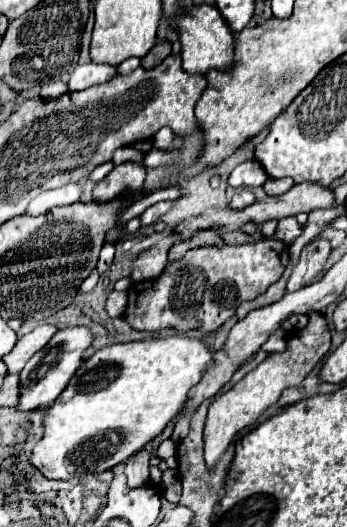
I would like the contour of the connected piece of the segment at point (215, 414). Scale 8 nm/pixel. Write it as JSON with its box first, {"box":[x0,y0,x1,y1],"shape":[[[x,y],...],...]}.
{"box":[204,313,330,469],"shape":[[[310,313],[310,321],[304,329],[296,331],[288,339],[288,349],[282,353],[272,353],[268,355],[254,371],[250,371],[242,381],[238,381],[232,389],[226,393],[218,395],[210,409],[208,409],[208,419],[206,419],[206,429],[204,429],[204,455],[206,455],[206,465],[212,469],[220,457],[226,453],[228,445],[234,441],[238,431],[244,427],[252,425],[258,421],[258,417],[274,405],[282,391],[288,387],[298,387],[304,377],[316,367],[316,363],[328,353],[330,349],[330,329],[320,313]]]}

